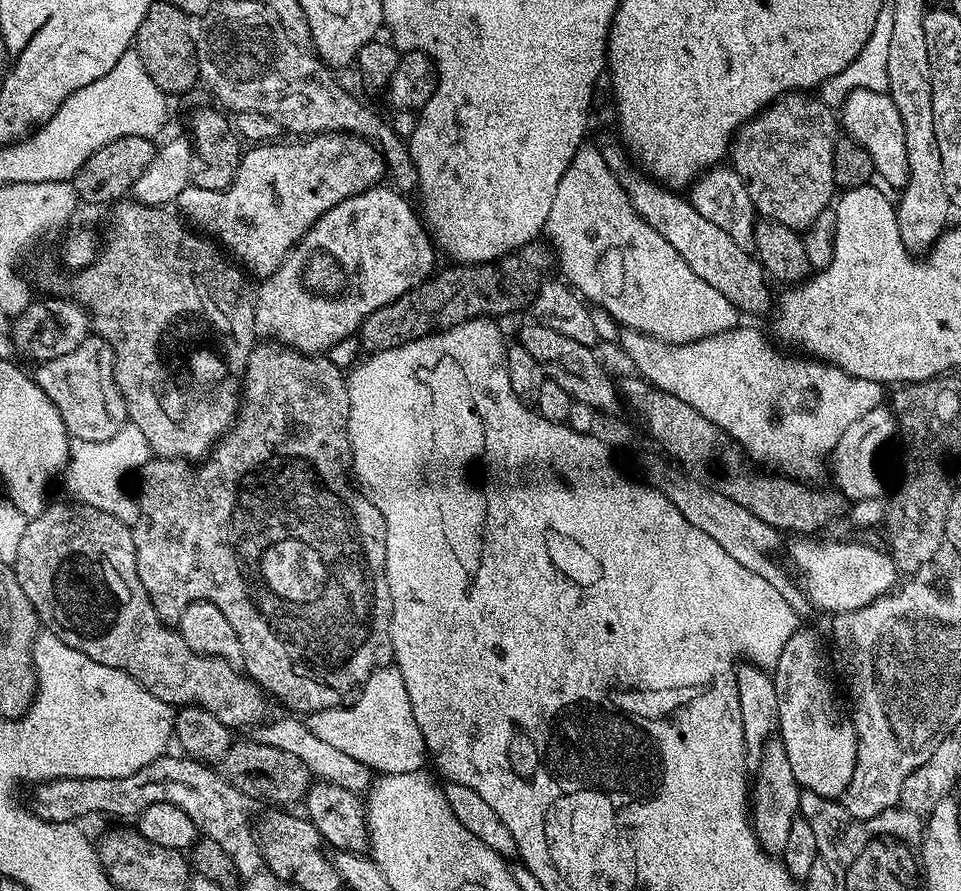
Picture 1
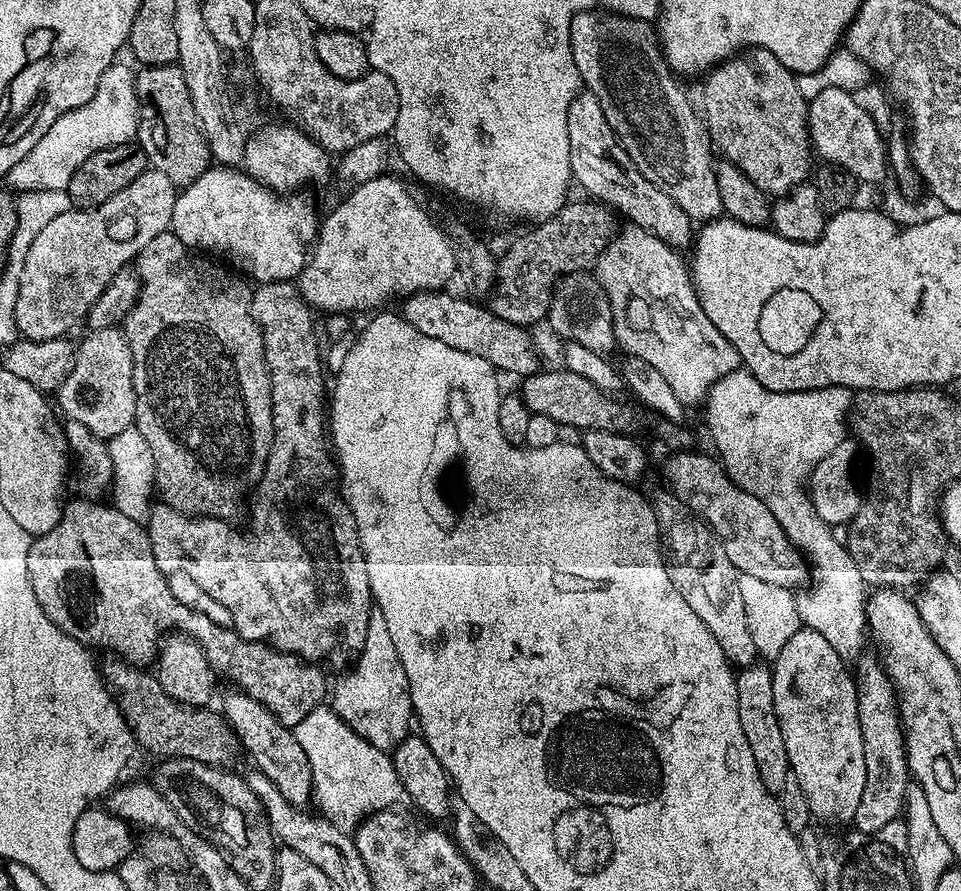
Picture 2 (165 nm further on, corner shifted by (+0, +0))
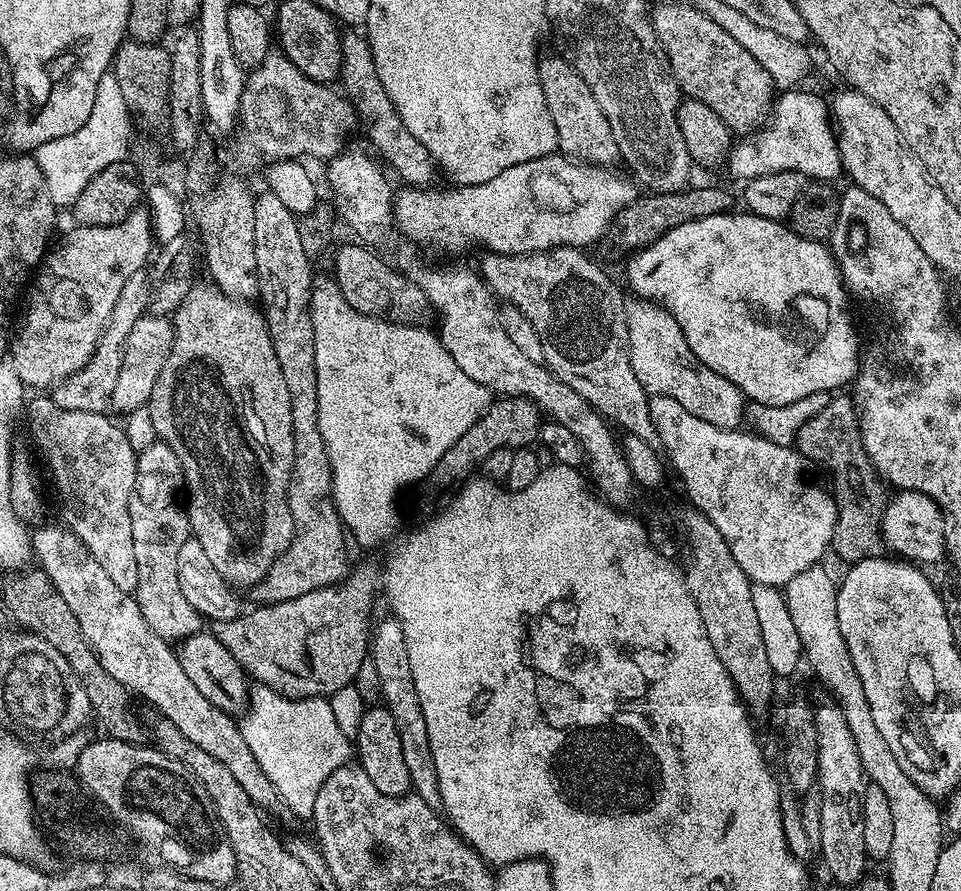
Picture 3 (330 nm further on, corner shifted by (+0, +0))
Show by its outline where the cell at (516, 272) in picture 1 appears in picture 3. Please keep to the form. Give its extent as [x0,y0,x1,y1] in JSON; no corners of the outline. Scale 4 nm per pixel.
[606,186,732,250]

